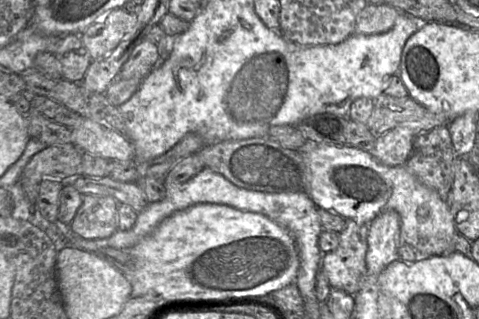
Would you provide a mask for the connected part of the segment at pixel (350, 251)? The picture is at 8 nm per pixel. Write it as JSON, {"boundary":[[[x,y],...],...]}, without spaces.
{"boundary":[[[346,220],[346,226],[339,233],[338,247],[331,252],[323,254],[321,269],[326,274],[331,288],[343,290],[351,295],[355,295],[360,289],[366,275],[368,227],[369,225],[362,225],[353,220]]]}

